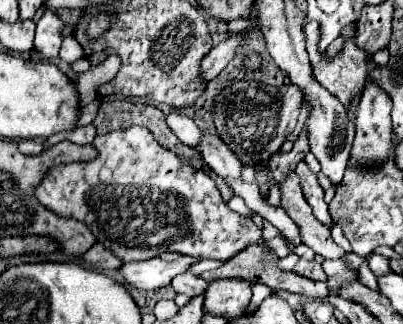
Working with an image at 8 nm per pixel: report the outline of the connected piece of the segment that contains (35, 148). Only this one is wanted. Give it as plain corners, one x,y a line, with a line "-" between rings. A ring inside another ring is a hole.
23,141
18,144
18,148
22,154
37,155
44,151
45,145
34,141

